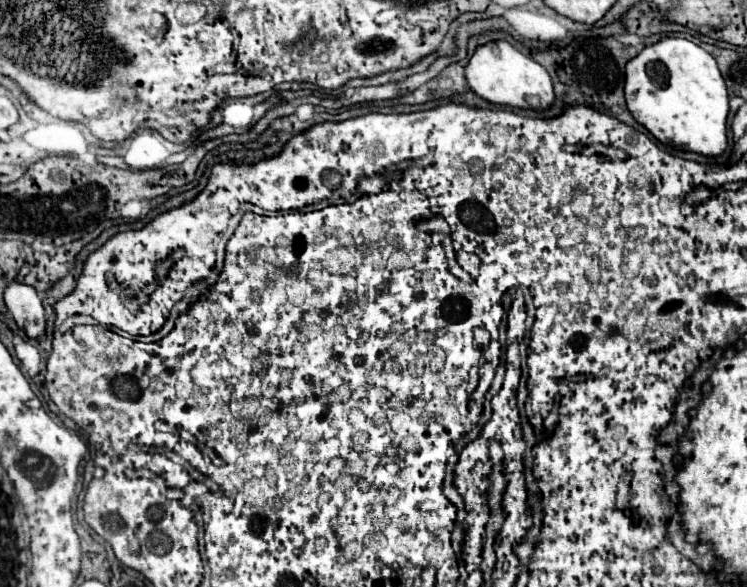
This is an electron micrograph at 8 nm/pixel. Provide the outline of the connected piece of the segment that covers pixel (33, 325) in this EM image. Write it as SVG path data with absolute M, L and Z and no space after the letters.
M17 282L11 284L5 290L5 304L13 314L17 326L29 338L39 338L45 334L45 326L47 326L45 310L35 288L27 284L17 284Z

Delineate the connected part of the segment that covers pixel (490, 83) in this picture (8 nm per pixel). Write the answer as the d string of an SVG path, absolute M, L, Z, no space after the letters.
M505 40L479 46L473 58L469 60L469 66L465 68L465 76L469 88L491 104L503 104L525 110L547 110L555 100L551 76L547 74L547 70L529 56L521 54Z

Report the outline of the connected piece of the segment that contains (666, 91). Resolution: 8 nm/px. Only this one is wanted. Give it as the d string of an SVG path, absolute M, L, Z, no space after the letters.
M663 38L625 66L625 100L633 118L659 142L721 156L727 148L729 94L715 58L685 38Z

